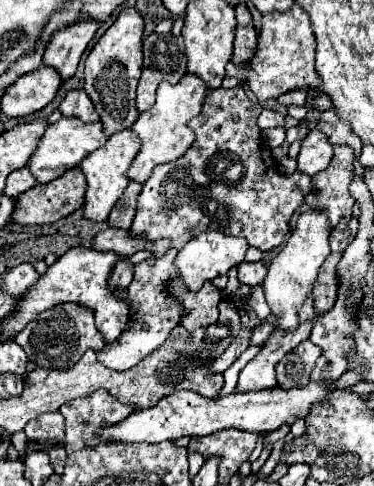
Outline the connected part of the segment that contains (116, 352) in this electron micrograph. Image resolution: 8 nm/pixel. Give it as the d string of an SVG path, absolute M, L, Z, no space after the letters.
M169 248L161 258L153 256L135 266L133 282L129 284L127 290L129 290L129 300L133 302L131 316L137 318L137 324L129 328L127 332L123 332L115 342L109 342L103 350L97 352L103 366L109 366L113 370L129 370L131 366L139 364L147 354L157 350L169 338L171 330L179 324L183 314L181 304L177 304L177 300L165 292L165 282L169 282L169 278L179 276L177 266L173 264L175 256L177 256L177 250Z

